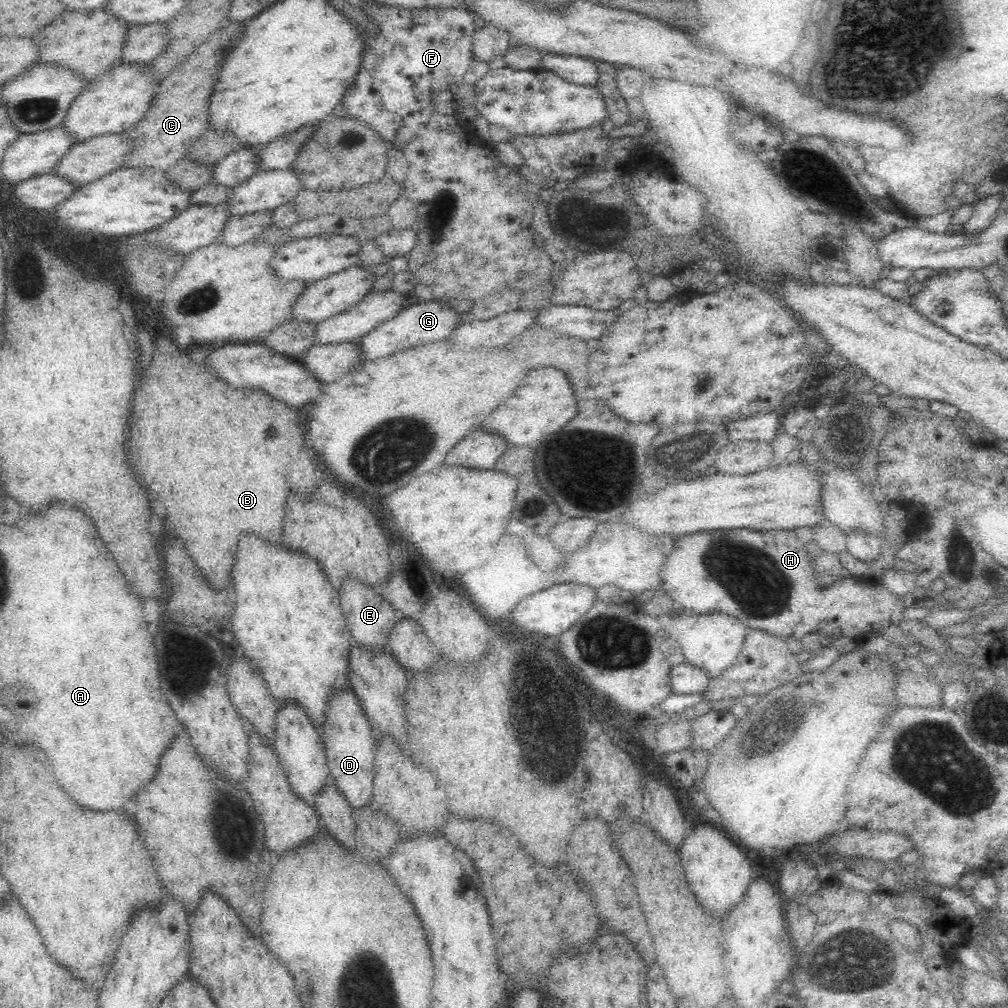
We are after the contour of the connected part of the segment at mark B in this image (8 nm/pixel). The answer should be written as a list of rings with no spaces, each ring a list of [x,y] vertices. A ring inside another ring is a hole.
[[[170,334],[160,338],[154,336],[152,340],[158,340],[158,346],[148,347],[150,356],[152,348],[156,348],[156,356],[154,364],[144,370],[140,380],[142,384],[136,388],[134,394],[128,460],[150,497],[149,507],[153,511],[165,514],[168,512],[168,518],[172,520],[168,531],[181,541],[205,582],[215,594],[227,591],[229,595],[232,594],[232,570],[240,536],[252,534],[268,544],[282,544],[286,500],[292,496],[292,492],[312,498],[320,482],[319,464],[308,460],[304,450],[305,440],[298,426],[303,424],[302,411],[282,404],[259,390],[246,388],[240,392],[232,392],[230,388],[226,388],[226,384],[214,380],[214,376],[208,374],[202,366],[190,364],[186,358],[180,358],[174,346],[176,342],[170,342],[168,338],[174,340]]]

